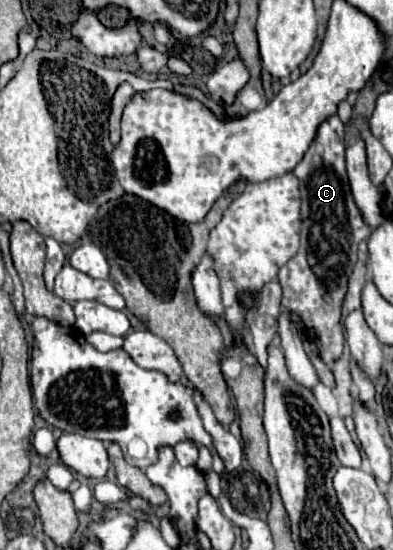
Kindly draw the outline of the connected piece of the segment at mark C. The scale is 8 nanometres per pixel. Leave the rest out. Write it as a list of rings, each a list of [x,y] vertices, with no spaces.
[[[330,115],[322,121],[304,159],[292,171],[300,181],[300,249],[278,273],[284,291],[282,305],[302,319],[308,337],[316,341],[318,353],[328,365],[342,355],[344,331],[340,325],[340,305],[356,263],[358,243],[372,233],[372,227],[364,223],[354,203],[344,167],[344,149],[344,125],[338,115]]]

